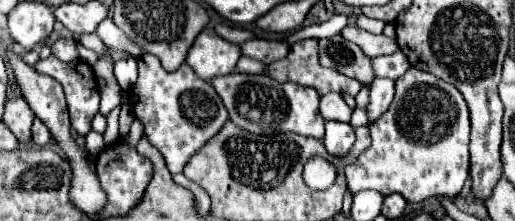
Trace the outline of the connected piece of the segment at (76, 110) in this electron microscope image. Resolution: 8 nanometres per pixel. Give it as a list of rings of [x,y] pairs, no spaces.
[[[49,56],[47,60],[39,60],[33,66],[39,74],[47,74],[55,78],[65,92],[69,114],[71,114],[71,128],[85,136],[91,130],[91,120],[99,112],[99,90],[97,80],[93,74],[77,72],[73,66]]]

